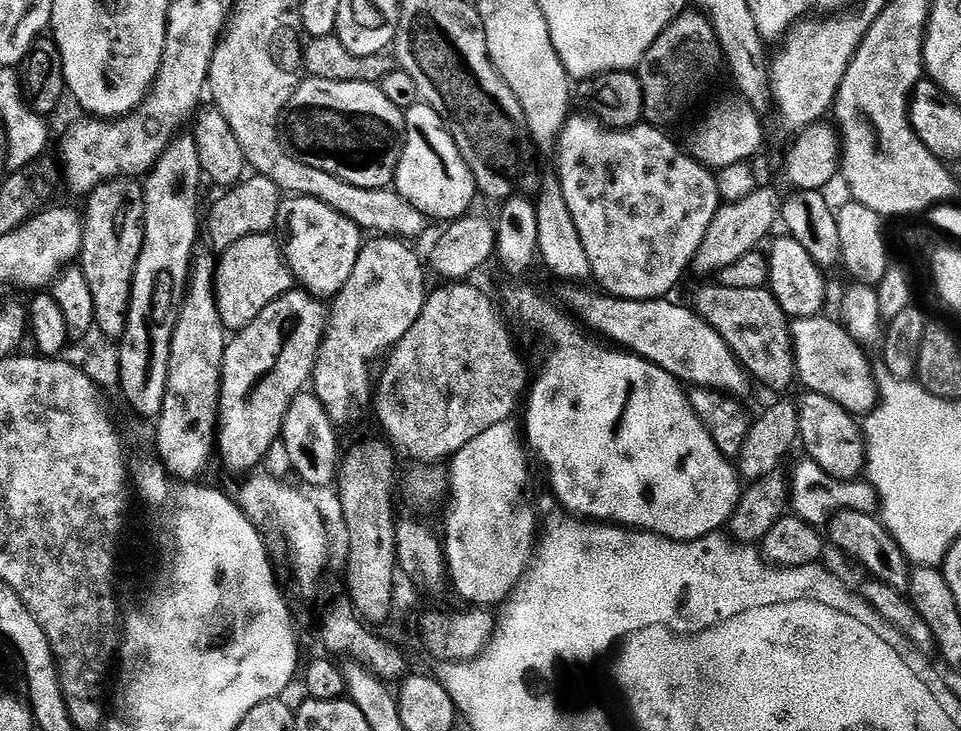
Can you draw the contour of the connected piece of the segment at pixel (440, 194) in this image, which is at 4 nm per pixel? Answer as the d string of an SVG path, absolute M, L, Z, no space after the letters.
M417 102L406 112L406 135L402 140L400 149L400 161L396 167L396 179L394 181L395 191L399 192L402 198L410 202L424 217L443 222L459 220L469 215L472 203L476 200L478 193L478 176L472 173L470 165L464 161L464 156L460 153L460 148L456 145L457 137L452 137L453 129L446 123L445 117L441 113L435 112L429 104Z

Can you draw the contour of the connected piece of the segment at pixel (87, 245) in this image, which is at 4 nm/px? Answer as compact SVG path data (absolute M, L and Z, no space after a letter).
M132 178L110 180L92 191L86 203L88 203L88 209L85 210L84 216L82 212L84 244L80 247L78 260L93 299L95 327L98 330L100 328L101 332L110 339L119 341L126 330L132 279L138 262L138 254L144 245L144 189Z

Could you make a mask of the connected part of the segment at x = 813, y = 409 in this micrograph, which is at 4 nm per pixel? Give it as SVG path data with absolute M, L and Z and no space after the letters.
M807 391L798 400L799 443L804 443L807 459L812 460L834 479L855 481L866 468L864 433L857 417L847 412L838 402L817 392Z

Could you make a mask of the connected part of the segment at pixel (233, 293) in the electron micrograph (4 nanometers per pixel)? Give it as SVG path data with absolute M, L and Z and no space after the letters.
M272 234L244 237L238 242L234 242L224 251L219 253L216 261L215 277L215 296L218 314L221 316L221 322L229 333L235 334L249 326L250 322L261 314L266 306L269 306L275 299L279 298L285 292L291 292L294 288L292 272L288 269L288 263L284 260L284 253L281 245L276 244Z

